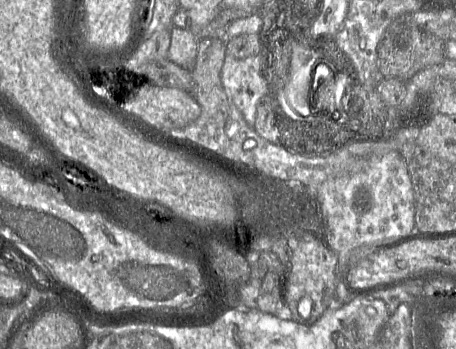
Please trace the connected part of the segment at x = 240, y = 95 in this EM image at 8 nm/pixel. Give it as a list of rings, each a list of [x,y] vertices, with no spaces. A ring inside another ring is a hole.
[[[262,53],[245,59],[238,59],[226,54],[221,69],[220,78],[222,87],[237,109],[241,112],[245,121],[252,128],[259,102],[269,94],[269,91],[273,94],[275,93],[271,81],[268,82],[266,79],[266,72],[267,58]]]

